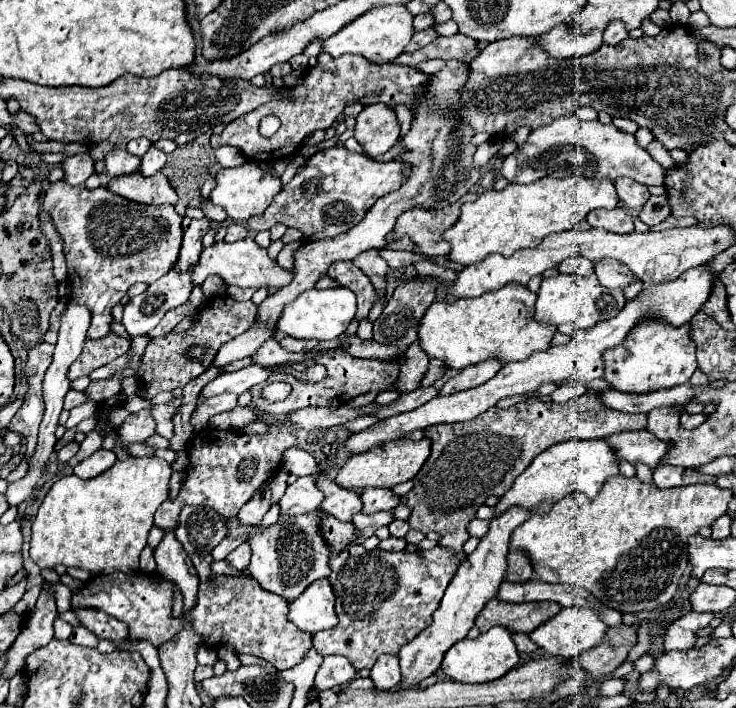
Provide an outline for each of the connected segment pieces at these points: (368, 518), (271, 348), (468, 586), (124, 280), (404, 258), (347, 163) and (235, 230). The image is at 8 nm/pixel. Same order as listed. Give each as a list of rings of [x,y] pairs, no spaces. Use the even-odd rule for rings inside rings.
[[[380,511],[380,513],[372,513],[372,515],[364,515],[364,513],[356,513],[352,517],[354,529],[356,529],[356,537],[352,543],[364,543],[370,535],[374,535],[374,531],[382,525],[388,525],[392,521],[392,513],[390,511]]]
[[[276,339],[264,341],[264,345],[258,347],[250,355],[252,365],[262,365],[262,367],[272,367],[272,365],[290,363],[290,361],[304,361],[308,357],[312,357],[312,353],[288,353],[288,351],[284,351]]]
[[[510,507],[504,513],[496,515],[490,521],[488,533],[480,539],[478,547],[466,557],[464,563],[460,563],[456,575],[448,583],[448,589],[440,601],[440,607],[434,613],[434,621],[428,629],[424,629],[412,643],[404,645],[400,649],[400,671],[402,681],[400,689],[414,689],[418,683],[430,675],[436,673],[440,667],[446,649],[450,649],[452,643],[458,643],[466,637],[466,633],[472,629],[476,615],[482,611],[484,603],[490,601],[496,593],[500,583],[504,581],[504,569],[506,569],[506,555],[508,555],[508,541],[510,533],[528,519],[530,511],[526,507]]]
[[[64,179],[52,183],[42,199],[42,209],[52,217],[56,231],[64,241],[64,255],[70,279],[70,299],[88,307],[92,321],[86,339],[98,339],[112,333],[112,307],[128,293],[134,283],[154,283],[158,277],[174,269],[180,245],[182,245],[182,217],[174,211],[174,205],[142,205],[132,203],[104,187],[86,189],[82,185],[72,187]]]
[[[388,248],[379,249],[379,253],[393,270],[403,270],[408,265],[427,259],[427,257],[422,254],[409,251],[395,251]]]
[[[334,145],[310,157],[306,165],[296,171],[294,179],[282,187],[282,191],[276,195],[276,201],[272,201],[264,215],[250,219],[248,227],[254,231],[264,231],[278,221],[286,227],[302,231],[306,241],[336,237],[360,223],[364,213],[378,197],[400,189],[408,171],[410,165],[404,161],[376,161],[368,155],[354,153],[344,145]]]
[[[228,223],[228,227],[226,227],[226,239],[224,239],[224,241],[234,243],[234,241],[240,241],[240,239],[244,239],[244,237],[248,237],[248,229],[246,229],[244,225]]]

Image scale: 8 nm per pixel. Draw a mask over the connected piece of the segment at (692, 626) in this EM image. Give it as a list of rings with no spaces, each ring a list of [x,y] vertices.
[[[688,611],[684,613],[680,619],[676,619],[666,635],[664,635],[664,651],[686,651],[692,649],[696,643],[694,633],[700,627],[708,627],[708,623],[714,619],[712,613],[696,613],[696,611]]]

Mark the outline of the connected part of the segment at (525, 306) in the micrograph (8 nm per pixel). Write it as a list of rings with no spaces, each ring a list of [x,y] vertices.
[[[508,283],[474,299],[458,299],[454,303],[434,301],[418,329],[420,345],[428,357],[440,359],[446,367],[456,371],[488,359],[498,359],[502,365],[524,361],[534,351],[546,351],[556,333],[554,325],[544,325],[532,317],[534,303],[536,295],[516,283]]]

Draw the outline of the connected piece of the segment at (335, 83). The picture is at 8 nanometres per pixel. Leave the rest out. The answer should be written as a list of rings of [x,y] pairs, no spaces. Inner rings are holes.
[[[328,53],[318,55],[318,63],[304,73],[302,85],[292,87],[284,97],[276,97],[270,103],[260,105],[252,113],[238,117],[228,123],[220,135],[212,135],[212,147],[232,145],[238,147],[248,159],[258,163],[272,163],[278,157],[288,157],[294,149],[316,129],[330,127],[336,117],[344,111],[351,101],[359,101],[363,105],[384,103],[388,107],[404,105],[412,113],[418,109],[418,97],[424,93],[424,85],[428,85],[430,75],[404,65],[394,63],[372,63],[366,57],[358,55],[342,55],[330,57]],[[266,115],[276,115],[280,119],[280,129],[272,139],[264,139],[258,133],[258,123]]]

